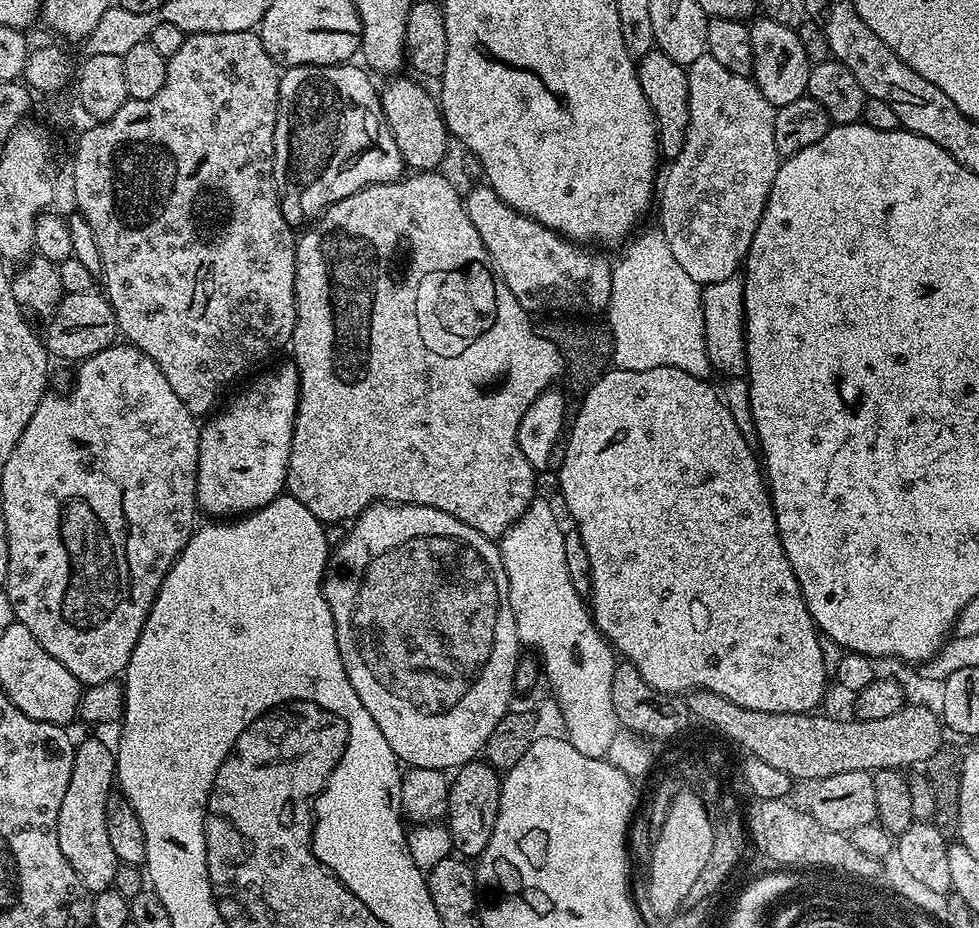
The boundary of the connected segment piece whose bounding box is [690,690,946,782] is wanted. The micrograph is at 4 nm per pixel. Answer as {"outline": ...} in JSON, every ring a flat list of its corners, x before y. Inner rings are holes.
{"outline":[[703,690,691,693,690,704,695,711,697,708,704,712,700,716,702,723,709,724,714,731,745,748,748,756,756,756,767,766,782,770,796,782,815,782,834,774,851,772,871,774,877,768,908,770,911,764,924,766,941,751,943,744,940,743,946,737,941,717,935,711,932,713,930,709,912,702,905,703,898,714,890,714,890,718,873,720,835,720,832,716,816,716,820,714,812,712,746,710,722,694]]}

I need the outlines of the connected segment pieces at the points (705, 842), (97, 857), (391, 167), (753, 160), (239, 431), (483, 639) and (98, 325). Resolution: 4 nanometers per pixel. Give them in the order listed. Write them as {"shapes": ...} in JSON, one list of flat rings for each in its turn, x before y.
{"shapes":[[[680,792,674,795,668,807,668,813,659,821,660,833,654,836,652,845,652,856,648,860,653,865,651,873,652,901,659,912,671,912,672,908,679,903,680,897,685,896,689,884,694,884,702,874,702,868,710,859,710,852,714,847,714,826,713,817,706,807,705,801,695,792]],[[84,740,76,744,74,770,70,770,70,786,66,786,66,798,62,798,62,810,58,810,58,846,66,854,66,862,74,866,74,874,82,878,82,886,93,894,112,887,118,861,110,846,110,834,106,834,106,802,114,792,116,778,116,753,100,740]],[[303,64,287,69,280,77,280,109,272,139,272,176,276,179,282,218,288,224,307,225,334,202,350,198,350,194,371,184,385,184,405,175,406,165,384,117,377,85,372,85,373,77,357,64]],[[707,54,687,65,686,71,690,106,686,146,682,146,680,153,667,165,668,173,665,176,663,173,662,187,658,192,658,227,678,266,682,266,682,270,686,270,686,274,690,274,696,284,707,286,741,271,760,219,764,217,764,207,774,186,782,157,778,146,774,146,776,109,770,102,766,102,766,98,762,98,755,80,730,74,726,66]],[[287,363,258,377,245,392,208,418,213,420,203,421,198,442,196,507,208,515,205,517,239,518,266,507,285,491,292,422,300,397,298,370,295,363]],[[371,504,362,515,356,517,349,528,352,529,349,530,348,537,337,548,335,545,331,553,322,585,324,597,330,606,330,614,334,614,334,630,338,638,338,650,342,654,342,666,346,666,346,678,350,678,354,694,362,698,362,706,366,706,378,730,382,730,386,742,390,742,390,750,394,750,401,765,408,768,441,770,461,768,463,764,470,763,483,753,490,734,493,734,498,722,510,711,508,703,511,702,512,696,514,697,514,670,522,655,514,610,510,606,508,575,500,557,499,547,489,537,466,526,466,522,458,522,458,518,442,510,417,504]],[[93,290,86,294,64,293,56,311,47,321,48,333,42,339,51,355,60,360,79,362,112,347,118,340,116,315,103,291]]]}

